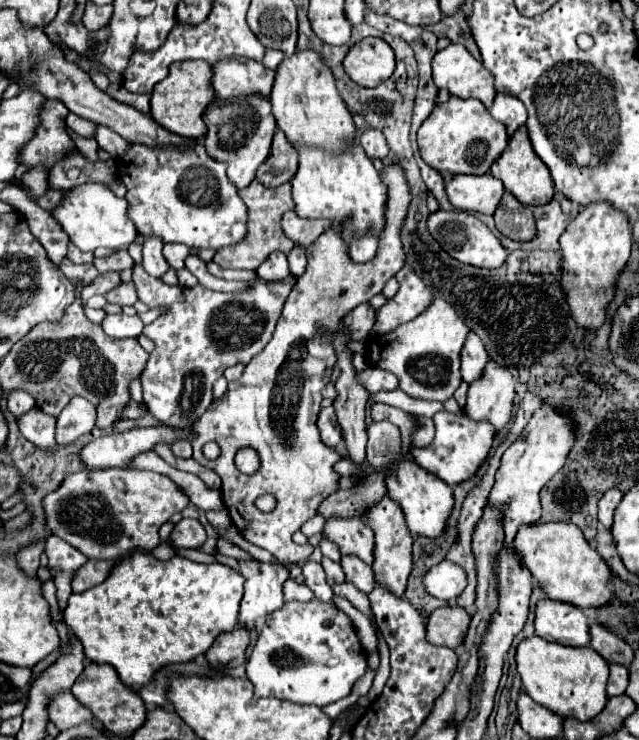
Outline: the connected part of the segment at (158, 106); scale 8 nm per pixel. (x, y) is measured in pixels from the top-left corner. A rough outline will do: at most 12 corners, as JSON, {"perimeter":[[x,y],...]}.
{"perimeter":[[172,64],[150,94],[152,118],[172,134],[206,136],[216,98],[212,66]]}

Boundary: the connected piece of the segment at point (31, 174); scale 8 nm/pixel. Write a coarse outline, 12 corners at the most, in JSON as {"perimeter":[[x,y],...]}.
{"perimeter":[[44,166],[28,170],[22,184],[28,186],[30,198],[42,198],[48,186]]}

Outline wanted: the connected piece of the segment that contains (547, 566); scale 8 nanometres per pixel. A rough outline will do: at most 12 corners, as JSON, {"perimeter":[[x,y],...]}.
{"perimeter":[[520,526],[512,546],[550,600],[596,608],[610,568],[578,526]]}

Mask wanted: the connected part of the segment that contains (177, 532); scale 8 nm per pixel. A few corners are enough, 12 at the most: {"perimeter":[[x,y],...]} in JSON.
{"perimeter":[[182,518],[170,538],[176,548],[200,548],[206,530],[198,520]]}

